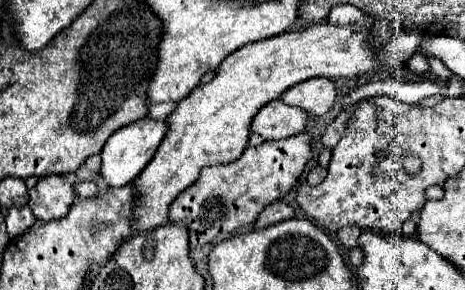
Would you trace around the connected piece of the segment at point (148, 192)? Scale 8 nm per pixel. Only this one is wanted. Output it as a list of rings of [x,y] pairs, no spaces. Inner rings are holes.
[[[317,23],[317,25],[309,25],[305,29],[299,31],[289,31],[289,33],[281,33],[277,37],[271,39],[263,39],[263,41],[255,41],[249,43],[241,49],[237,49],[235,53],[231,53],[217,71],[217,77],[205,85],[195,87],[185,99],[181,99],[181,103],[177,103],[177,107],[173,109],[173,113],[165,119],[169,125],[169,131],[165,133],[165,141],[161,141],[161,149],[157,149],[153,161],[149,161],[149,165],[141,171],[141,177],[137,177],[135,181],[135,209],[133,209],[133,231],[141,233],[141,231],[151,231],[155,227],[167,225],[169,223],[169,205],[171,201],[185,189],[189,187],[193,181],[197,181],[199,171],[205,165],[227,165],[231,161],[235,161],[237,157],[241,157],[243,149],[247,147],[247,139],[249,139],[249,125],[253,121],[253,117],[257,115],[257,111],[261,109],[261,105],[279,99],[283,91],[287,91],[289,87],[307,81],[311,77],[357,77],[357,75],[365,75],[365,73],[373,73],[377,69],[381,69],[381,59],[377,55],[377,49],[367,45],[369,33],[365,33],[359,25],[329,25],[329,23]]]

